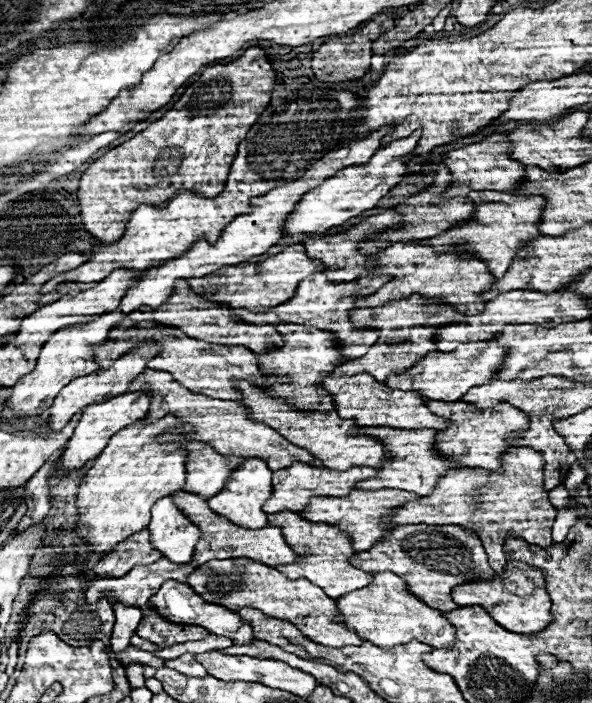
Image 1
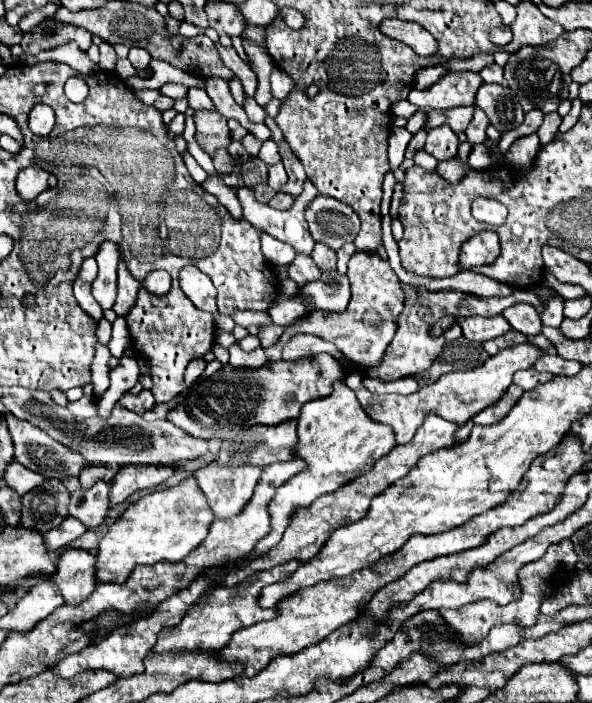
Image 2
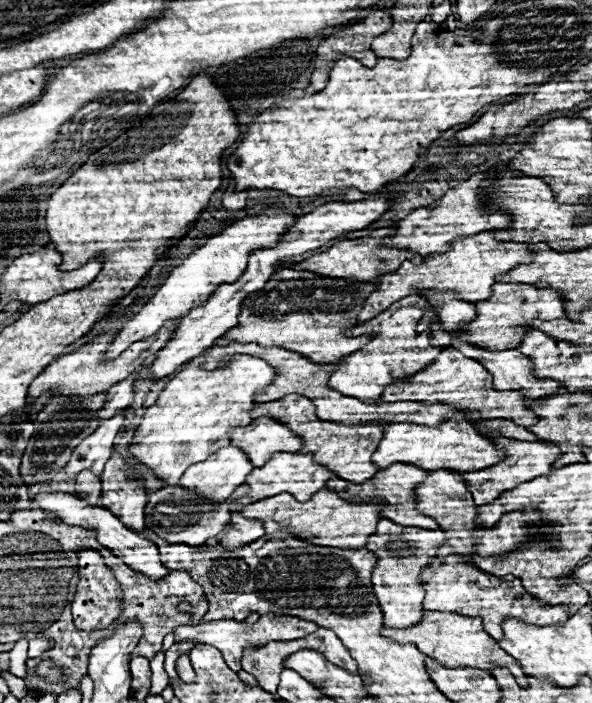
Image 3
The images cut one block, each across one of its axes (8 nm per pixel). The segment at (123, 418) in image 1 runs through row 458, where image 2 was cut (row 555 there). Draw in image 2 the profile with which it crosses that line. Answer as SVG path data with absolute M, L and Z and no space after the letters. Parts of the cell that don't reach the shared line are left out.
M66 550L60 554L56 562L56 572L50 578L56 582L64 604L76 606L94 592L94 562L96 556L88 554L86 550Z

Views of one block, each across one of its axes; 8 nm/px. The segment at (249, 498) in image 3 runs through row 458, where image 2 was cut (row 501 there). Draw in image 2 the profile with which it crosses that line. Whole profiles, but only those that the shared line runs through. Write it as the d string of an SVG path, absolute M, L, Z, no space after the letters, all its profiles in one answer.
M342 380L334 384L332 396L304 404L298 416L298 444L294 448L294 458L304 460L308 468L292 476L276 490L274 498L268 504L270 532L268 536L264 536L264 540L256 542L256 548L242 564L248 564L248 560L262 556L272 546L276 546L284 530L288 528L292 514L298 508L308 508L316 498L338 490L342 484L348 484L356 476L362 476L374 466L378 458L386 456L394 446L396 442L392 428L372 422L356 400L356 394Z

